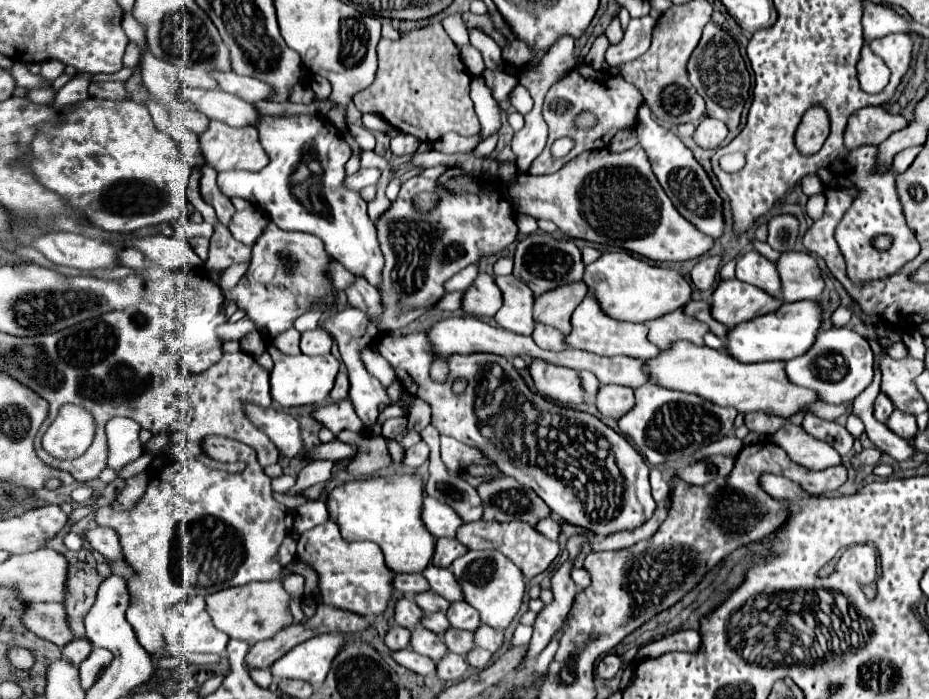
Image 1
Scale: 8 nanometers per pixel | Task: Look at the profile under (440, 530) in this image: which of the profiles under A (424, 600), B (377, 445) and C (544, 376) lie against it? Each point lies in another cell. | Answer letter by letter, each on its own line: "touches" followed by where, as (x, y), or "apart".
A: apart
B: apart
C: apart

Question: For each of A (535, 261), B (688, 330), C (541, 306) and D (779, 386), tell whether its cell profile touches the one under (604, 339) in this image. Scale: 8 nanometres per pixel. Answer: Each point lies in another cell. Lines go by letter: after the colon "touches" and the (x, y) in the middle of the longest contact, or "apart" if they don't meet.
A: apart
B: touches (649, 339)
C: touches (572, 314)
D: touches (653, 356)

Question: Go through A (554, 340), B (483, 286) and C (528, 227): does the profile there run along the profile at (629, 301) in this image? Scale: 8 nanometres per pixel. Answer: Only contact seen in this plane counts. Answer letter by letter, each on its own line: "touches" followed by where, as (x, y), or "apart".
A: apart
B: apart
C: apart

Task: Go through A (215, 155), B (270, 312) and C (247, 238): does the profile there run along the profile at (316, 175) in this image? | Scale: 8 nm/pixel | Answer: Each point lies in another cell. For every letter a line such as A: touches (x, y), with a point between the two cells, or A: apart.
A: touches (252, 171)
B: touches (304, 232)
C: touches (261, 210)

